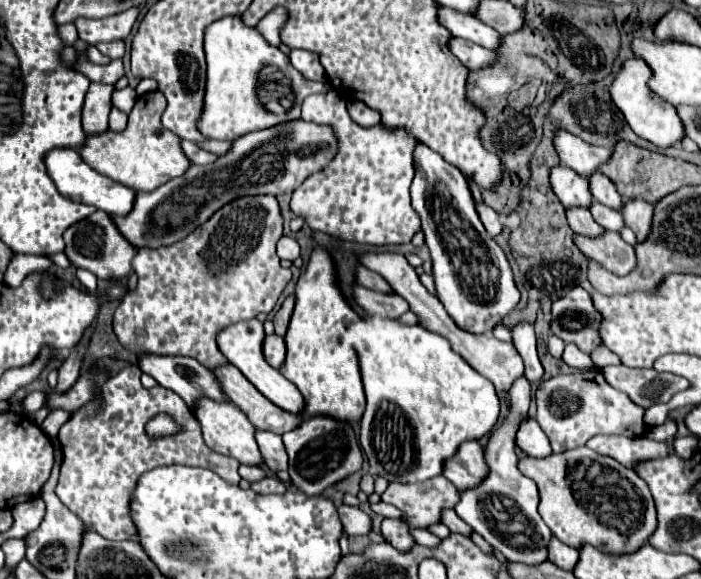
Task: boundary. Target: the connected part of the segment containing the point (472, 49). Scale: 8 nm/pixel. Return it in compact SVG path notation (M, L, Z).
M450 37L450 53L454 53L454 57L462 61L462 65L466 65L468 69L476 69L476 71L480 67L496 63L496 57L490 49L482 49L474 45L472 41L458 39L458 37Z

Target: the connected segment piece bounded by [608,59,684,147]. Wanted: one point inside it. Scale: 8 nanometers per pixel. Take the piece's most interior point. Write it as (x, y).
(652, 118)

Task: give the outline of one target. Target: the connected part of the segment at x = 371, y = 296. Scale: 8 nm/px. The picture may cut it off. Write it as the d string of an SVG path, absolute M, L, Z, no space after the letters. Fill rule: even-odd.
M354 285L352 295L354 295L354 301L366 313L378 313L378 315L390 317L390 319L396 319L396 317L400 317L402 313L406 313L410 309L406 299L402 299L396 293L378 293L378 291Z

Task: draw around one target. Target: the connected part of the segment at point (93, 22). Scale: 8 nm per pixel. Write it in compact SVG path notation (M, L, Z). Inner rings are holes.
M130 9L106 19L78 19L78 35L90 45L96 45L100 41L116 41L126 39L132 31L132 25L136 21L138 9Z

